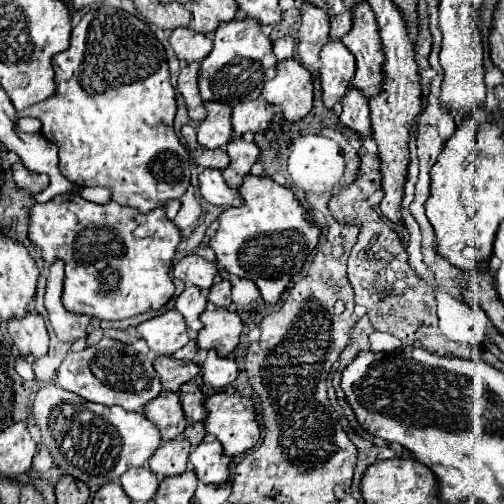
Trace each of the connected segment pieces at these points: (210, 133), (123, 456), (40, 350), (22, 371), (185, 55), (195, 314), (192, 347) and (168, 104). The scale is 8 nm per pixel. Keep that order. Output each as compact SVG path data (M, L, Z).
M206 102L206 120L198 124L198 142L204 148L222 148L232 140L232 108L218 102Z
M56 384L40 388L32 406L32 420L40 426L54 464L66 474L84 480L90 488L116 482L132 466L144 466L162 442L156 424L150 424L142 412L128 412L120 406L100 406Z
M28 310L24 320L10 320L8 332L14 338L14 348L18 348L20 354L32 354L34 358L48 354L48 332L38 310Z
M13 350L13 354L16 357L16 372L18 372L22 378L32 380L32 378L34 378L34 370L32 370L32 366L30 366L24 358L20 358L18 351Z
M176 28L170 36L170 44L178 56L178 60L190 64L190 62L202 62L208 52L212 50L212 40L206 34L198 34L190 28Z
M186 286L186 290L176 300L176 310L184 316L192 338L202 328L200 314L204 312L204 308L206 308L206 296L202 296L202 290L196 286Z
M190 340L186 346L182 346L180 350L176 350L172 356L178 358L178 360L194 360L198 354L198 346L194 340Z
M98 8L98 10L88 10L82 20L78 22L78 26L74 26L72 30L72 40L70 40L70 48L62 54L58 54L52 60L54 72L56 72L56 84L58 84L58 92L44 100L38 102L30 108L26 108L24 112L18 112L18 118L30 116L30 118L38 118L42 122L40 132L58 146L58 156L60 156L60 172L74 184L78 186L106 186L112 190L112 200L116 200L122 206L130 206L136 208L140 212L150 212L154 208L158 208L160 204L164 204L164 200L174 200L180 198L188 186L190 186L190 156L188 150L182 146L182 142L178 140L176 132L174 132L174 116L176 116L176 92L174 86L170 82L170 72L168 72L168 62L166 62L166 54L164 54L164 46L160 44L160 40L154 36L154 32L150 30L150 26L146 22L142 22L138 16L128 14L124 10L114 10L114 8Z

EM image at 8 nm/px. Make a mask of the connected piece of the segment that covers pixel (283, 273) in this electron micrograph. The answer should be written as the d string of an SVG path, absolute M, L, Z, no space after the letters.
M248 174L240 186L240 194L244 204L220 214L218 232L210 240L210 248L226 272L252 280L266 304L278 304L292 276L302 270L306 258L316 248L320 228L306 218L306 210L294 192L268 176Z

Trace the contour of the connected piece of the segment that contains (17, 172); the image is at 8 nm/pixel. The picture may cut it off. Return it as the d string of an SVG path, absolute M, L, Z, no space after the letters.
M18 162L18 164L12 166L12 174L14 174L16 184L18 184L20 188L30 190L32 194L42 192L42 190L50 184L50 180L48 180L46 174L34 174L34 172L30 172L22 162Z

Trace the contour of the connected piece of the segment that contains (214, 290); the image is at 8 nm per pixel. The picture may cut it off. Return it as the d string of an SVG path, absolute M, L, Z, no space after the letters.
M218 280L210 290L208 290L208 302L212 306L228 308L232 302L232 284L228 280Z

